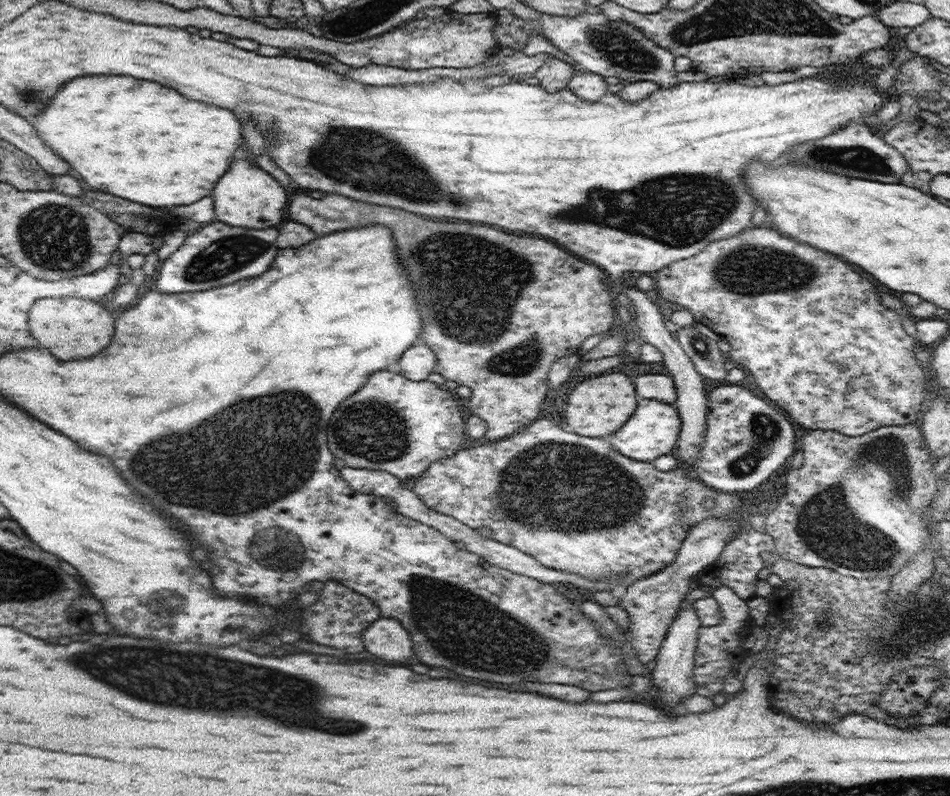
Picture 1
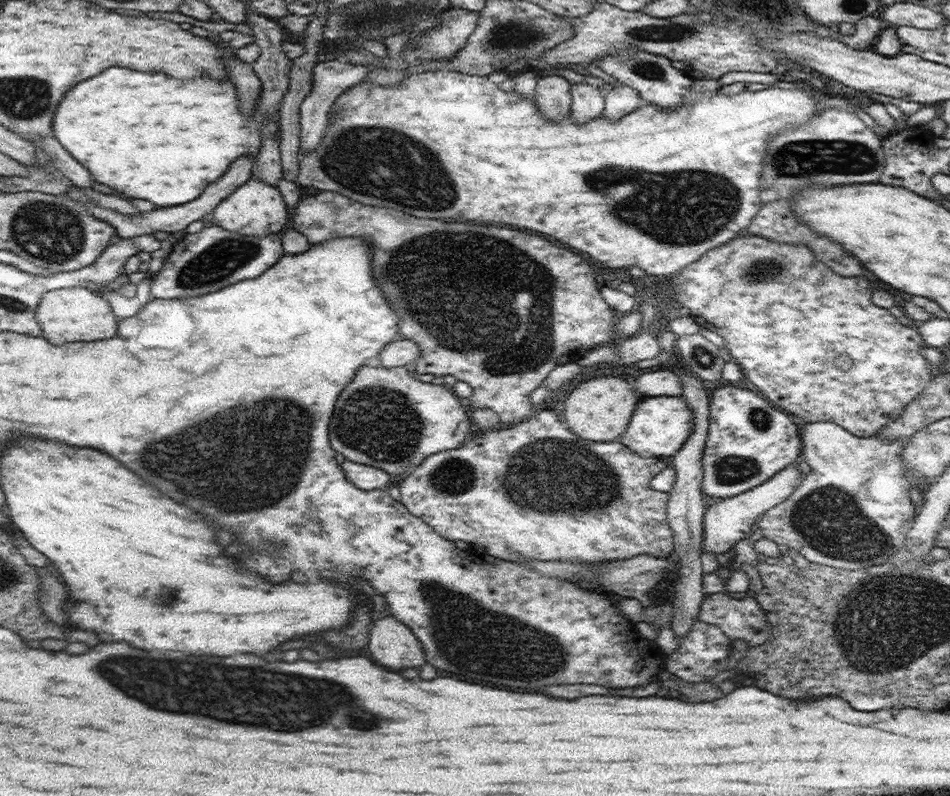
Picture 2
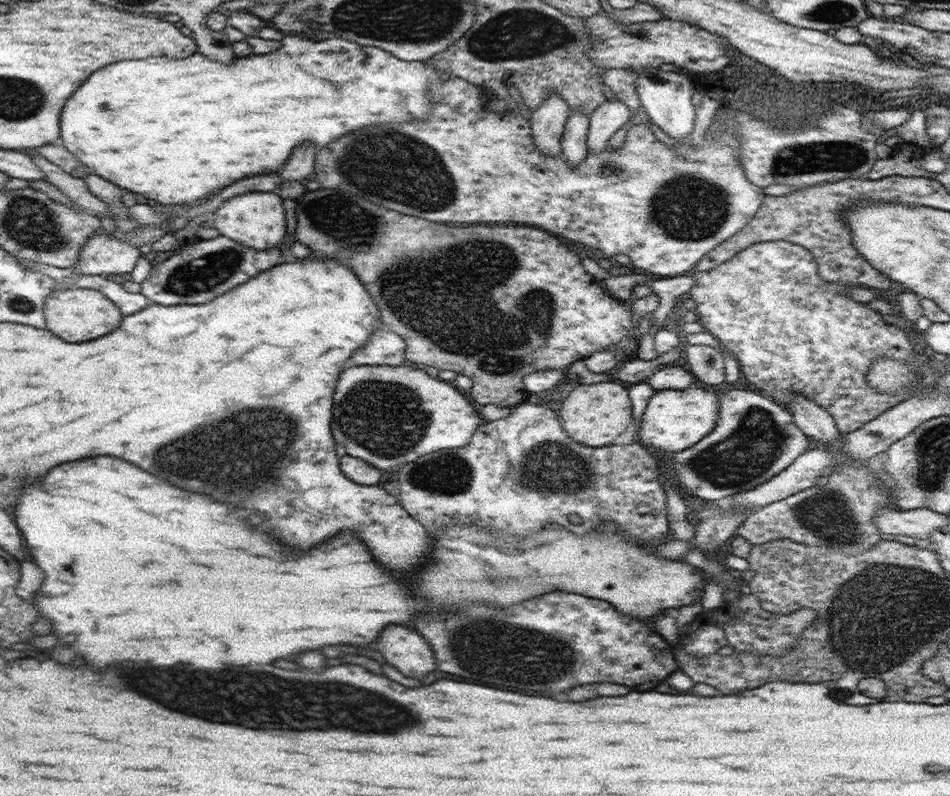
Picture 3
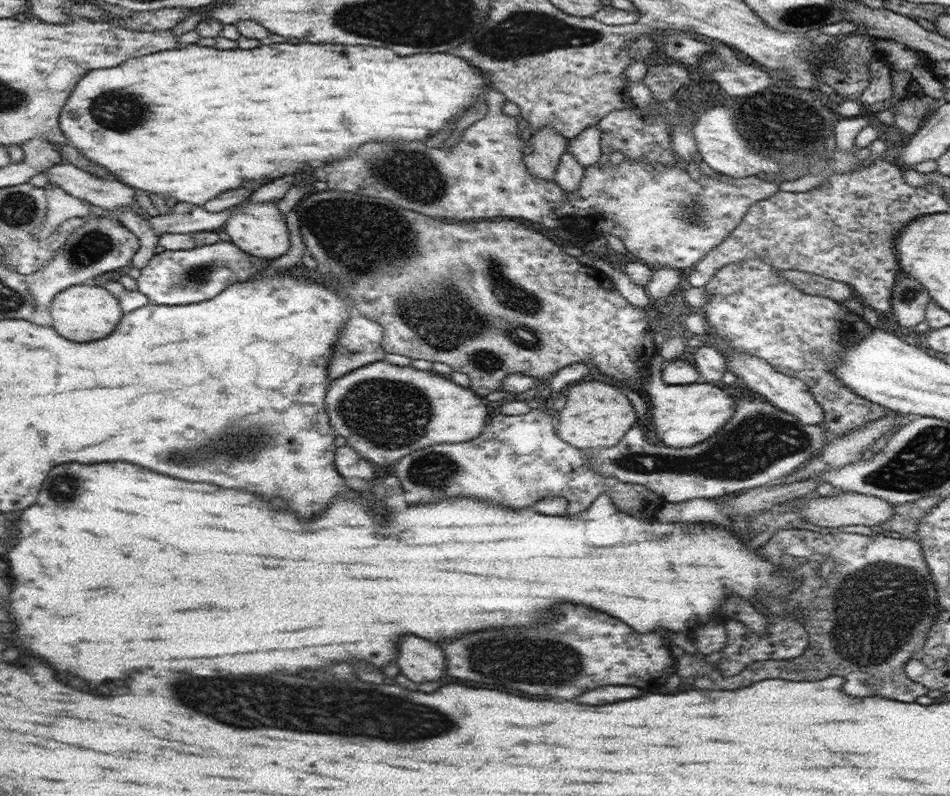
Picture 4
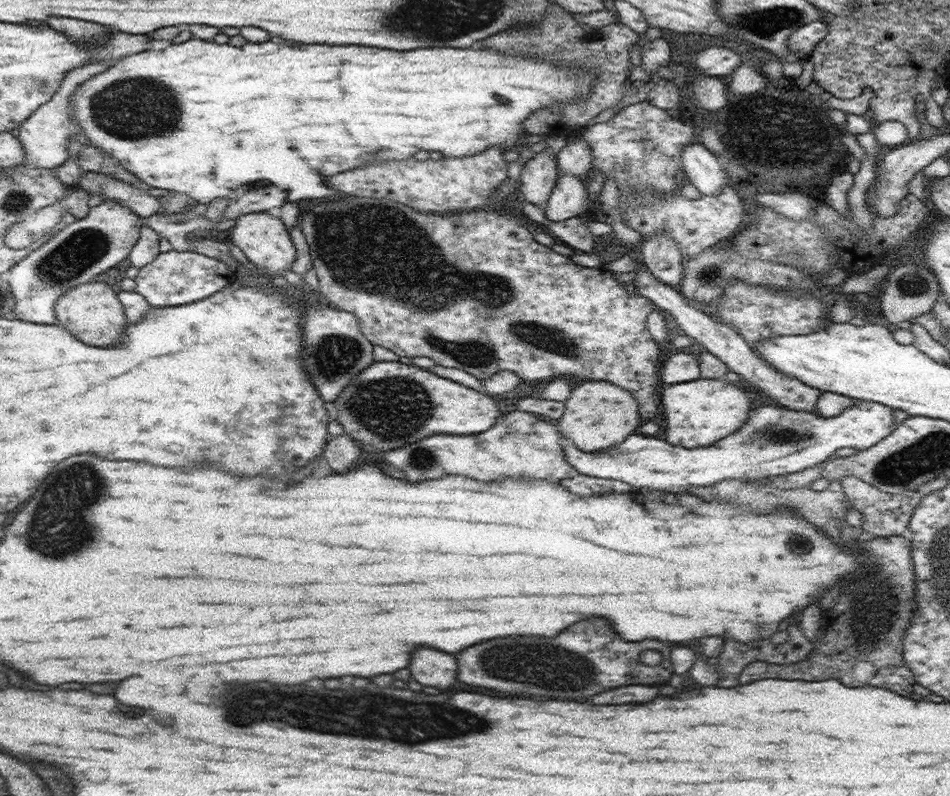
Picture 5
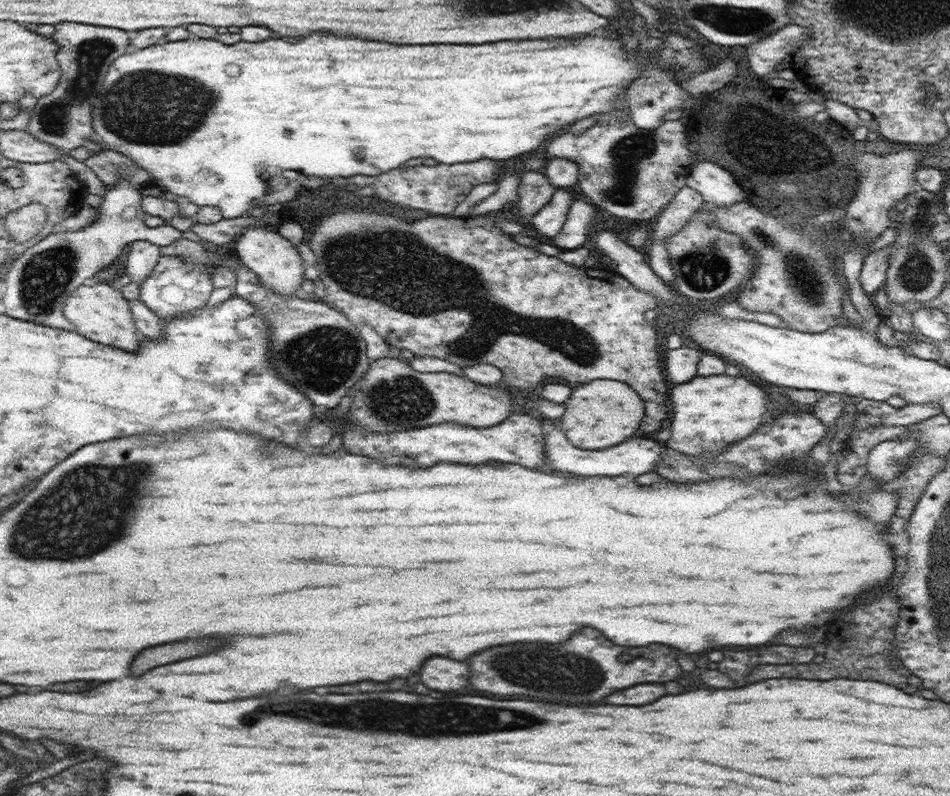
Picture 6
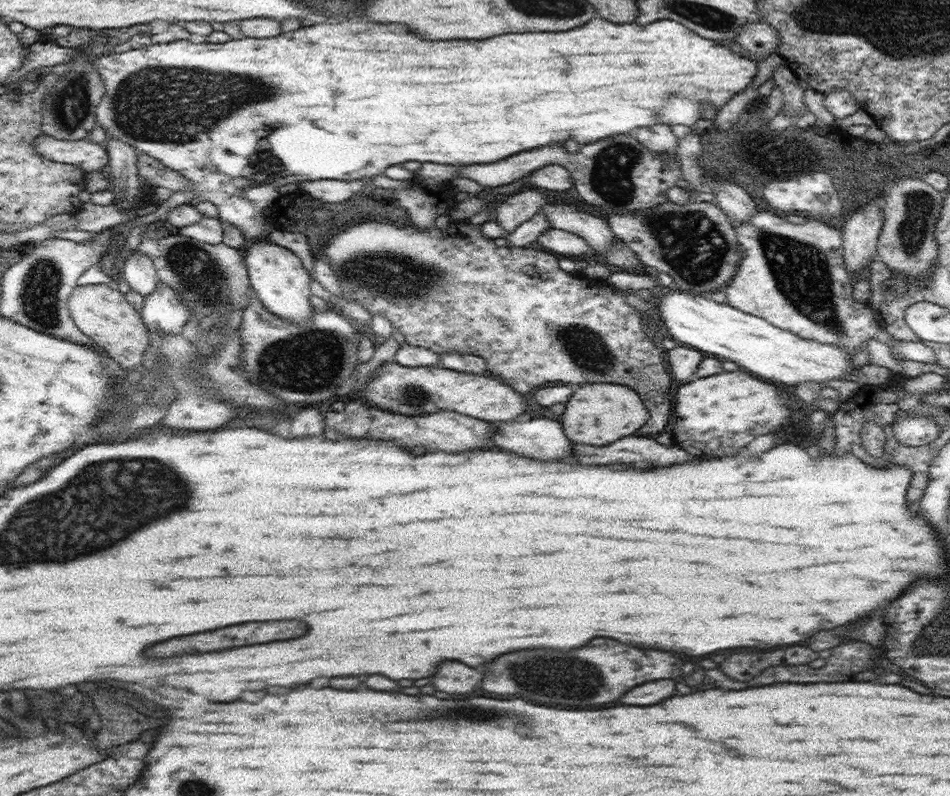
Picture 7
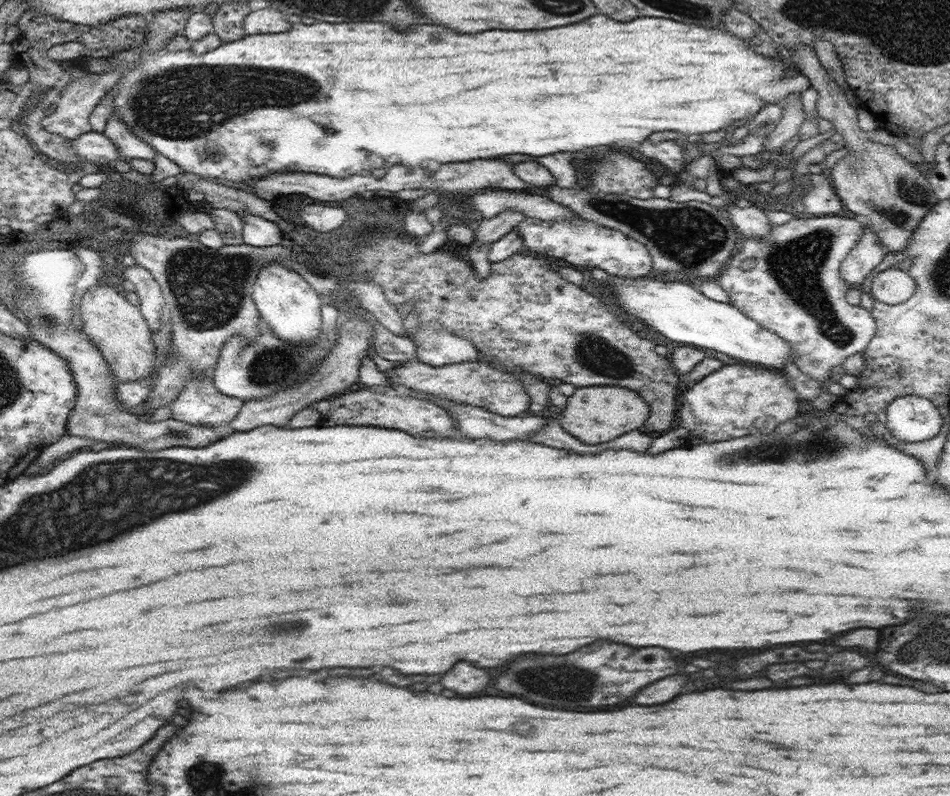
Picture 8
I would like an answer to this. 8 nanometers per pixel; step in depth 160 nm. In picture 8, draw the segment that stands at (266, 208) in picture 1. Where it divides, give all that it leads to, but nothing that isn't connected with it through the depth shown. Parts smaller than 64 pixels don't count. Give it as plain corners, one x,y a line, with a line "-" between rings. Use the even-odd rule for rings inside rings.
270,263
261,268
253,284
253,299
259,316
268,326
288,343
315,343
322,332
319,294
298,272
281,265

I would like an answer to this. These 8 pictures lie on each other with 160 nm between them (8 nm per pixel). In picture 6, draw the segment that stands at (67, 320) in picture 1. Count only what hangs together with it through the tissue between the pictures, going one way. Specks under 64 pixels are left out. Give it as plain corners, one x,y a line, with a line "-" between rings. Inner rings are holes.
96,283
88,286
80,285
65,300
63,313
66,320
69,320
75,328
75,331
94,342
120,348
125,352
136,352
139,344
135,322
129,301
122,295
120,287
110,283

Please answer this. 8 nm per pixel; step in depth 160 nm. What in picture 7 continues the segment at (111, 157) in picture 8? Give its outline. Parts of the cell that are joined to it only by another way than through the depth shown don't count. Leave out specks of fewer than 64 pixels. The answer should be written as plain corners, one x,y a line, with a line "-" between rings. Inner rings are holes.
43,135
35,138
33,149
44,159
55,163
75,164
87,173
100,171
108,162
106,149
88,138
76,141
64,141
52,136

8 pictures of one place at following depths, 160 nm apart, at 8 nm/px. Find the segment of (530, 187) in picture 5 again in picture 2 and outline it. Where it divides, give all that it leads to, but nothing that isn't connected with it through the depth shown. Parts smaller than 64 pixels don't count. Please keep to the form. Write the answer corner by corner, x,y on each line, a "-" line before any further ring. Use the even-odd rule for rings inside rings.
552,74
539,78
533,98
546,120
560,122
571,110
571,84
568,80

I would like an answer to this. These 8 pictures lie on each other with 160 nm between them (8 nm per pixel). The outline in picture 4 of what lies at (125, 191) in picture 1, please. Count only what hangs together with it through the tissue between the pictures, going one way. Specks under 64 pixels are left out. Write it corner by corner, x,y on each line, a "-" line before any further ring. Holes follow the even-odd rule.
266,41
260,47
254,49
216,49
214,47
202,48
202,45
189,44
186,48
174,48
168,52
156,52
142,58
130,58
128,62
116,66
116,68
98,68
88,72
78,86
74,88
68,102
61,107
59,124
62,133
80,152
92,162
114,172
124,180
128,186
147,192
164,194
166,198
176,202
189,203
200,208
206,202
218,197
222,192
235,188
260,188
273,180
280,179
284,175
294,175
300,172
300,168
310,166
326,166
332,160
340,160
348,156
348,152
356,150
364,142
390,142
390,140
402,140
402,142
414,142
414,140
426,140
434,134
438,134
454,116
462,116
466,108
472,104
472,100
478,102
484,100
484,90
488,88
488,82
480,74
480,70
472,68
466,59
456,56
451,52
416,54
416,56
398,56
390,48
362,48
362,46
348,46
348,44
311,43
301,41
294,44
289,42
272,43

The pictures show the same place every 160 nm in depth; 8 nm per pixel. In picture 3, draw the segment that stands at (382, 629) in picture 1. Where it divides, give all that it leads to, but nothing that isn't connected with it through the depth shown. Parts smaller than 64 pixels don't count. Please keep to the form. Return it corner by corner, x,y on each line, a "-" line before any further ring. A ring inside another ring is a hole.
390,624
382,632
378,650
388,664
396,666
408,678
424,678
436,668
430,644
416,630
408,630
400,624

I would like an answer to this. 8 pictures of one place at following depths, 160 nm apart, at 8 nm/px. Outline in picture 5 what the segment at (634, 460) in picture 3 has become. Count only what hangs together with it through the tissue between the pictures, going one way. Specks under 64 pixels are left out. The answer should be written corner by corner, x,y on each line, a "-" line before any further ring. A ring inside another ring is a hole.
515,410
507,412
506,417
501,416
492,427
477,435
434,434
430,438
424,438
424,440
416,442
416,444
382,452
380,456
384,456
396,468
404,470
406,478
412,484
418,484
422,480
438,480
438,478
448,476
448,474
462,474
466,478
480,480
480,482
502,480
506,476
514,476
514,478
520,478
520,480
522,478
544,478
544,480
552,480
556,484
562,484
562,486
570,488
570,492
574,492
574,496
594,496
594,494
610,494
610,492
616,492
616,494
620,494
620,492
632,492
632,485
623,483
620,480
598,480
596,477
590,478
590,476
580,474
575,468
572,468
562,450
556,426
540,420
540,416
534,413

